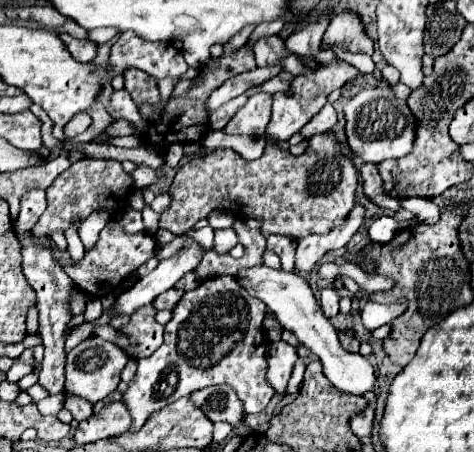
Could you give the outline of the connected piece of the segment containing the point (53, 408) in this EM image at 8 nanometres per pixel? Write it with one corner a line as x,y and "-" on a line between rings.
55,394
55,396
47,396
45,400
41,400
37,404
37,408
39,408
41,414
53,414
53,416
57,416
61,412
61,408
63,408
63,402
65,402
63,394

